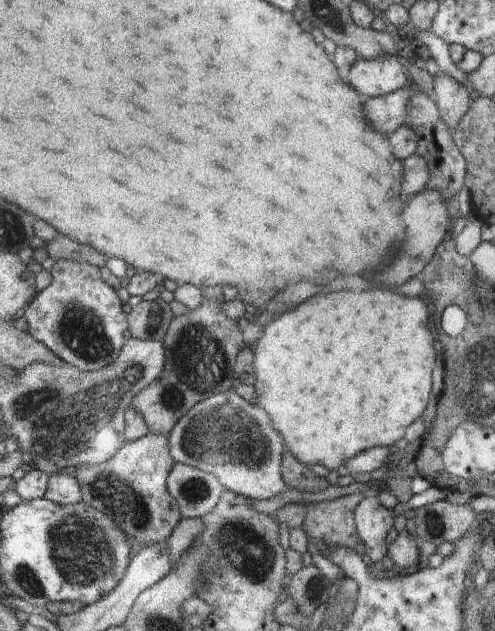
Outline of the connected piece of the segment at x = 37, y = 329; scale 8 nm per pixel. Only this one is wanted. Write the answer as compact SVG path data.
M57 261L51 272L54 277L52 284L38 294L24 314L30 334L73 367L83 370L108 368L121 357L128 342L125 332L130 330L130 316L123 310L119 294L103 280L100 268L90 263Z

